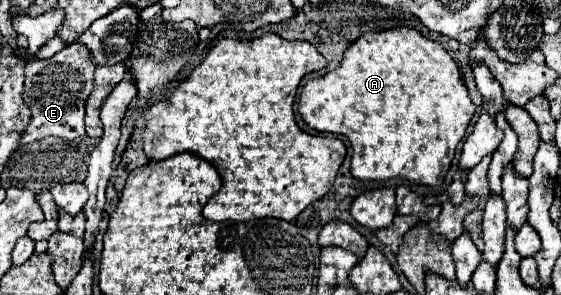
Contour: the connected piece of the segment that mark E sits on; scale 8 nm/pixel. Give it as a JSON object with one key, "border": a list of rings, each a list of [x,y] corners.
{"border":[[[72,42],[70,46],[56,52],[48,60],[26,60],[24,102],[32,110],[32,116],[24,136],[20,136],[20,146],[30,144],[34,140],[42,140],[50,134],[64,140],[74,140],[86,134],[84,132],[84,104],[92,92],[94,70],[96,70],[96,64],[92,60],[92,54],[80,42],[76,44]]]}

